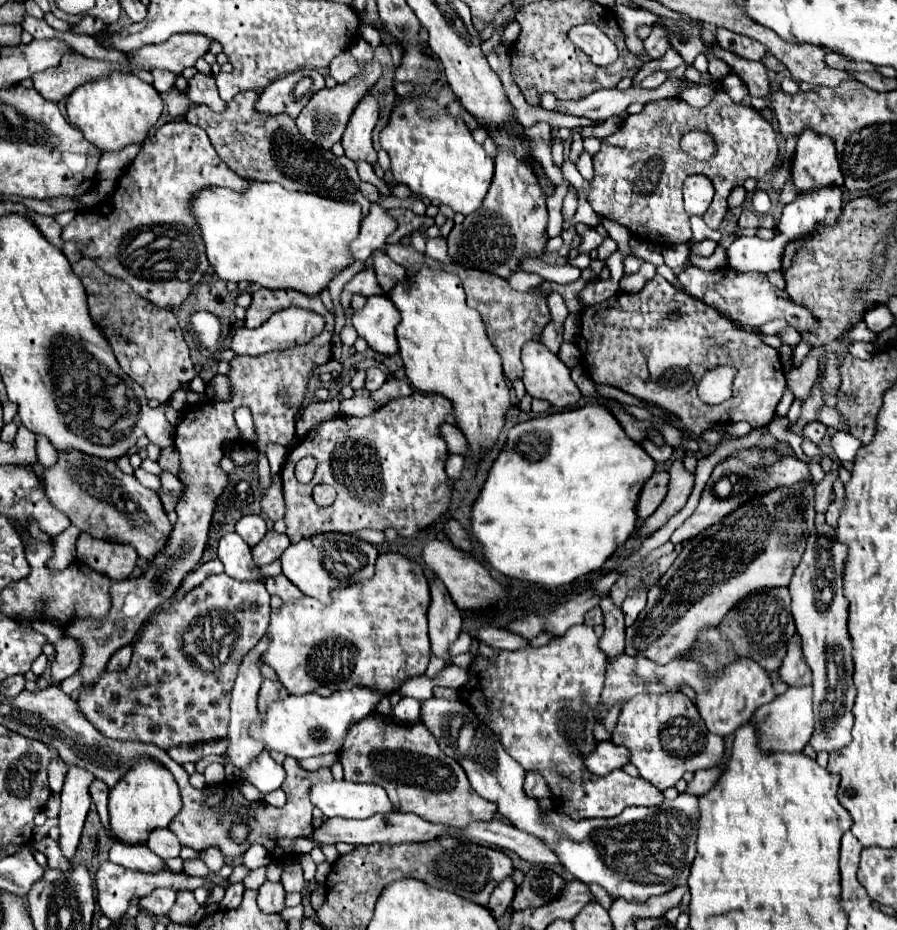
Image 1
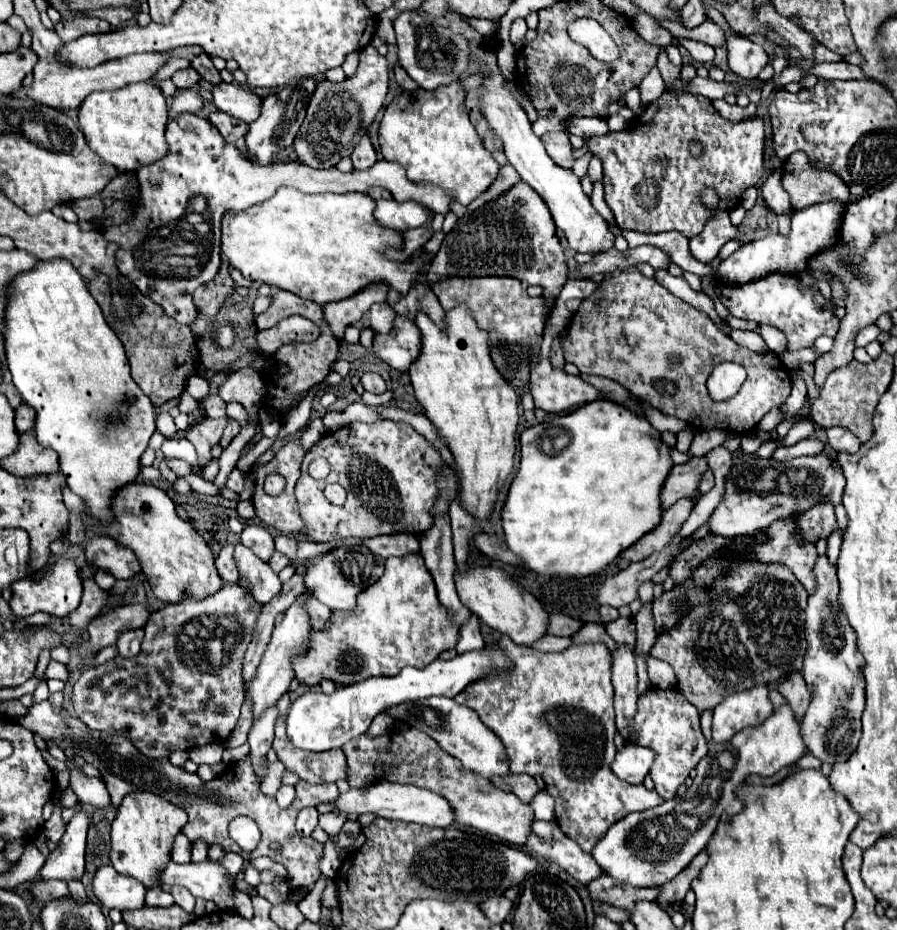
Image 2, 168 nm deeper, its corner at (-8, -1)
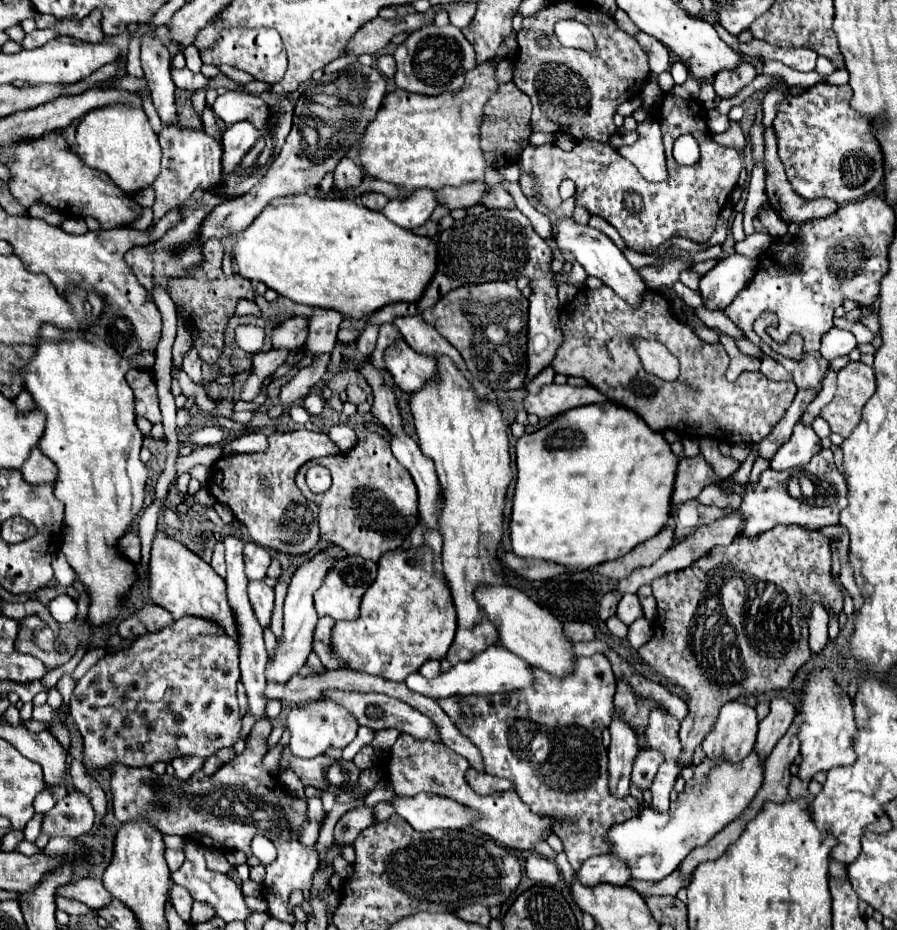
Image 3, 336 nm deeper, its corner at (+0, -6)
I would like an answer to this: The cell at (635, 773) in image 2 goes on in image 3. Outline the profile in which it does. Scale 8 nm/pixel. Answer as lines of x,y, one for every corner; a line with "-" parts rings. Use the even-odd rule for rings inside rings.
642,750
634,758
632,778
630,778
630,794
638,800
642,800
642,792
648,790
648,784
652,784
652,776
656,776
656,770
660,766
660,754
652,750

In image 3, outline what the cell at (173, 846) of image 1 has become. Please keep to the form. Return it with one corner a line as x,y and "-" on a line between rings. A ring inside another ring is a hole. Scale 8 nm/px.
166,850
166,862
168,862
168,866
170,866
170,870
174,872
176,868
180,868
182,866
182,862
184,862
184,852
182,850

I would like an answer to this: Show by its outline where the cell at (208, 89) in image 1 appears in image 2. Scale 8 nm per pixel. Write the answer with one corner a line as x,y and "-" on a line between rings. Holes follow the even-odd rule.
220,83
212,89
212,95
214,95
214,105
220,111
224,111
236,119
242,119
244,123
252,123
260,115
262,99
242,85

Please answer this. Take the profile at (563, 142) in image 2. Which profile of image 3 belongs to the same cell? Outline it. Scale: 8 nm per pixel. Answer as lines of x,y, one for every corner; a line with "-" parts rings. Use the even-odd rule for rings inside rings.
664,94
658,122
662,128
668,162
668,178
660,184
646,182
636,166
620,156
616,148
594,140
578,142
570,152
560,150
556,144
530,144
524,148
520,160
528,172
536,172
540,192
544,192
544,206
550,210
558,208
558,186
562,180
570,178
576,182
578,204
588,208
590,214
598,214
608,220
624,238
626,246
636,252
654,250
670,236
708,242
718,216
740,178
742,152
714,142
704,114
698,112
698,100
694,98
686,100
674,94
-
682,134
692,134
700,144
700,162
694,166
680,166
672,158
672,144

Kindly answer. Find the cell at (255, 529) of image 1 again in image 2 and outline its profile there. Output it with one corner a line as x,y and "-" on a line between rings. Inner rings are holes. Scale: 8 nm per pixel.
248,525
242,531
242,545
246,545
252,553
258,555
258,559
262,559
264,563
270,561
272,553
274,553
274,539
268,533
266,527
262,525

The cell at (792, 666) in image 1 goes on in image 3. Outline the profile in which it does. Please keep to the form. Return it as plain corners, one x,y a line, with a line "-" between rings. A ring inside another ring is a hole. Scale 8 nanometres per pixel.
776,696
770,702
770,714
760,722
758,728
758,740
756,740
756,750
762,754
762,758
768,758
780,736
786,734
790,724
794,722
796,708
782,696

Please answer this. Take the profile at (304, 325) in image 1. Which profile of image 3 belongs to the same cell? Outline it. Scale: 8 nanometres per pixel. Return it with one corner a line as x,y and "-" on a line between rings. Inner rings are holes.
290,318
276,326
272,330
272,348
284,348
284,350
300,350
306,342
308,328
304,318

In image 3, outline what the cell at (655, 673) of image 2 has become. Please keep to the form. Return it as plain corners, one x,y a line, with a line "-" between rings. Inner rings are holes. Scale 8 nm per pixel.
612,616
612,618
608,618
606,620
606,626
608,626
608,630
616,636
616,638
620,638
620,640
626,640
626,634
628,634
628,626
622,622
622,620
618,620
616,616

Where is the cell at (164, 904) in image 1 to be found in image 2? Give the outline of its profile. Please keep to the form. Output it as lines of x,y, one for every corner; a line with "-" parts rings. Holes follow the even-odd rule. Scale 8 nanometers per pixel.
172,887
172,891
170,891
172,895
174,895
174,899
176,899
176,905
180,905
184,911
188,911
188,913
192,913
194,911
194,905
196,905
196,899
194,899
194,895
188,891
188,889
184,889
184,887

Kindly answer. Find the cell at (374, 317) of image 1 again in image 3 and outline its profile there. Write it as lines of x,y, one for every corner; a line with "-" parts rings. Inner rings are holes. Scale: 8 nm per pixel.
398,338
390,348
386,348
384,362
396,386
408,394
420,390
422,382
426,382
428,378
436,378
436,360
408,348
402,338

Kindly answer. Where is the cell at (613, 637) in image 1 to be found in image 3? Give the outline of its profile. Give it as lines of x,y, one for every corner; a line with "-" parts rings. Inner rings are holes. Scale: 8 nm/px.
614,708
612,722
610,722
610,748
608,748
608,772
610,772
610,792
614,796
628,796
628,784
630,784
630,772
632,772
632,760
640,752
638,738
634,728
622,720
622,712

